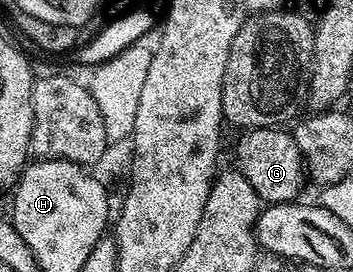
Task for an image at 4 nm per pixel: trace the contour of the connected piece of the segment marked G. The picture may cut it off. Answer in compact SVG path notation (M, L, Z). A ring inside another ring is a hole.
M283 128L247 130L235 142L235 162L240 174L253 184L264 203L293 202L300 197L299 189L305 183L305 167L299 155L294 133Z

